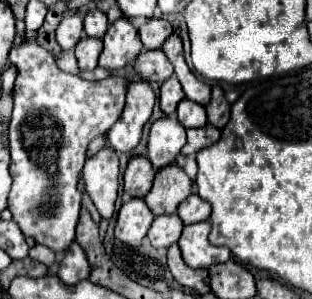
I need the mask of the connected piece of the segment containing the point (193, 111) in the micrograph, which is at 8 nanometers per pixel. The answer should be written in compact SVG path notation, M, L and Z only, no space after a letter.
M181 100L177 106L177 116L179 122L185 128L201 128L207 124L207 116L205 116L205 106L193 102L193 100Z

